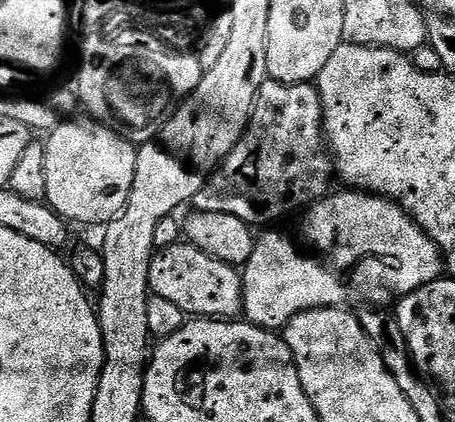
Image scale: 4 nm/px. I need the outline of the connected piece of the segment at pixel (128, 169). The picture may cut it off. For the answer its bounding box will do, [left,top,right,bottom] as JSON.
[44,120,136,227]

